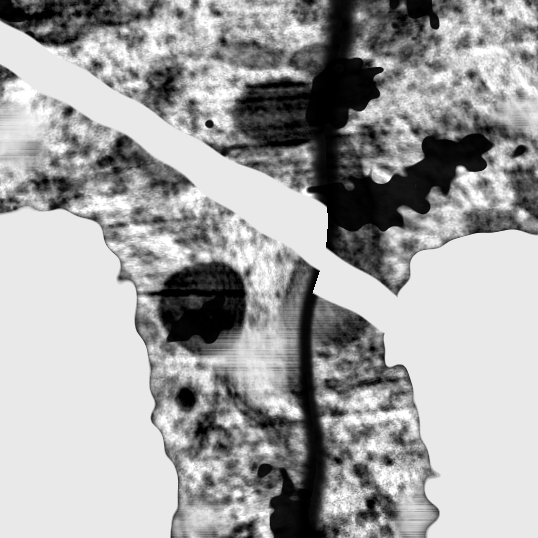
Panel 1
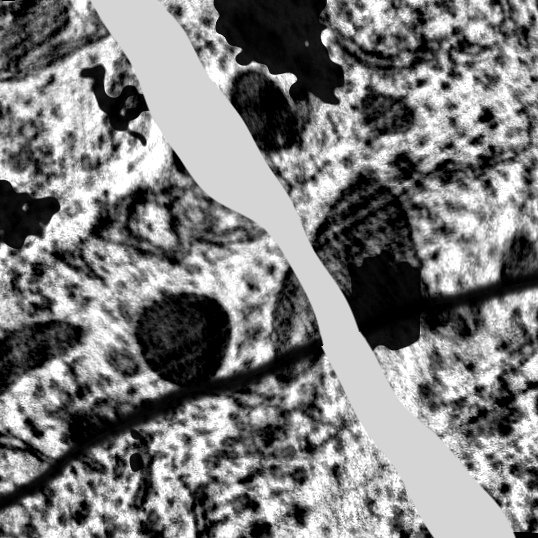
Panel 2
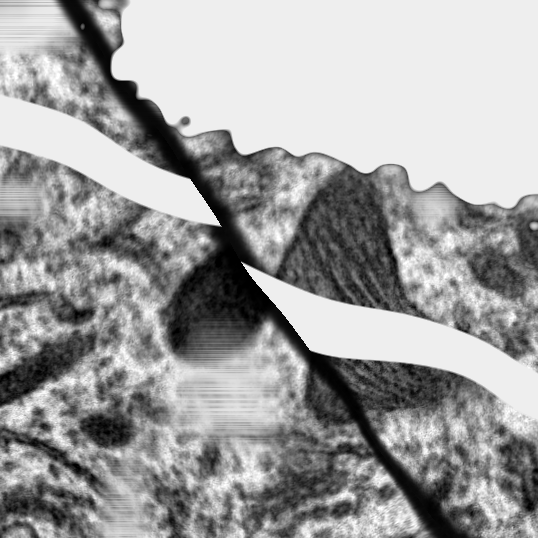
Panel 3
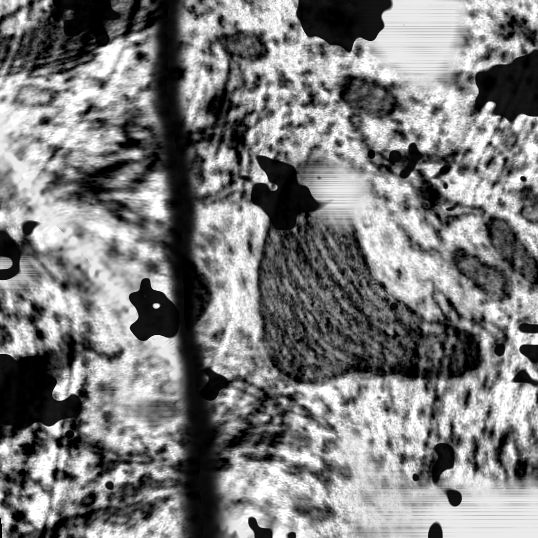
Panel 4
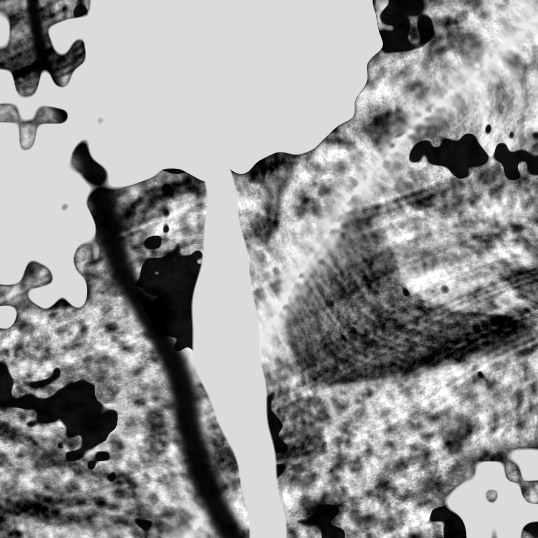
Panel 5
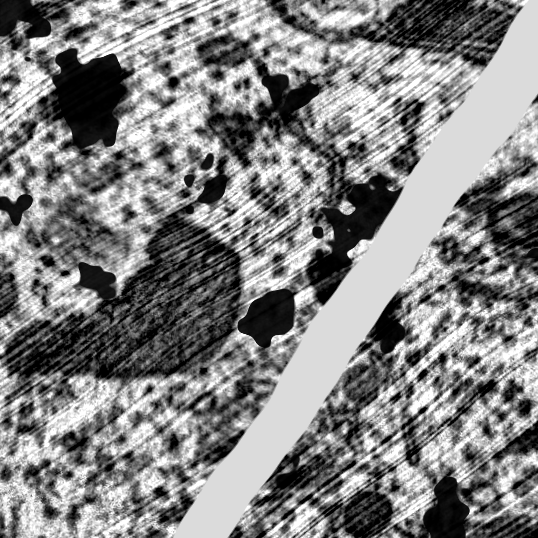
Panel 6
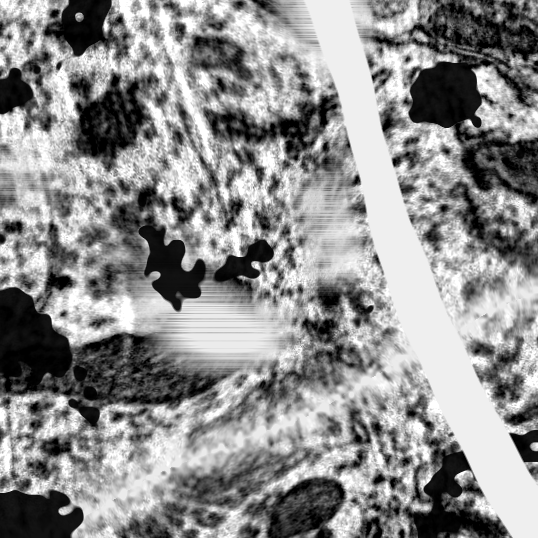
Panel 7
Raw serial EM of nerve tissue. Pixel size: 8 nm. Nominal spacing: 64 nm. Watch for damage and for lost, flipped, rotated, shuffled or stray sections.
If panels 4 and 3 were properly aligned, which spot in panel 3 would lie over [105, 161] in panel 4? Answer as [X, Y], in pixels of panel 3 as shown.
[142, 149]

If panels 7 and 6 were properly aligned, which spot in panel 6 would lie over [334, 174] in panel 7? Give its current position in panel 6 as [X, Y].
[330, 158]

